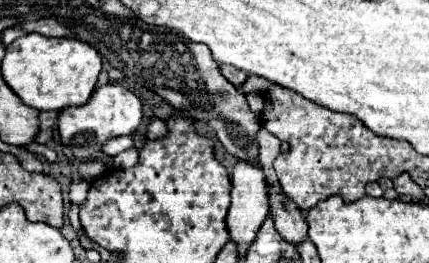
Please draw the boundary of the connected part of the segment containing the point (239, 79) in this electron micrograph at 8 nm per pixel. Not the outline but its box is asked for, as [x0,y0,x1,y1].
[220,65,248,89]

